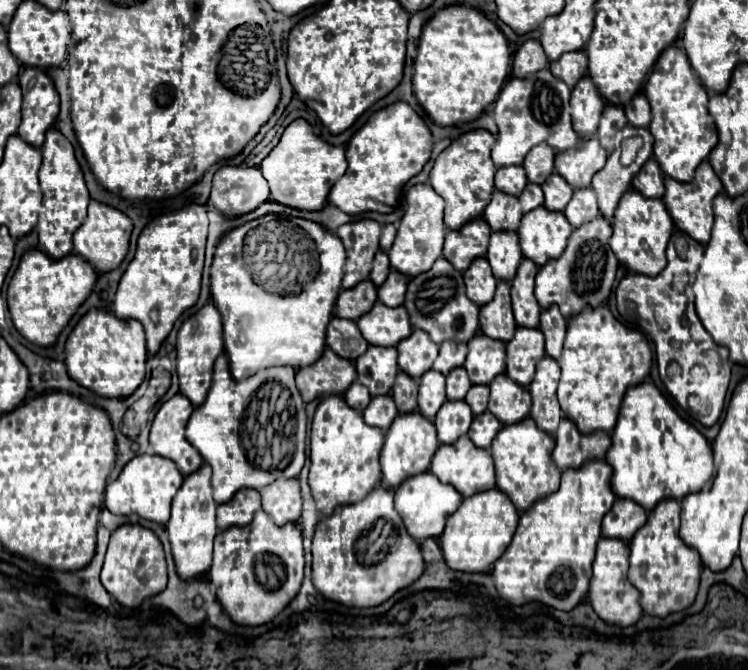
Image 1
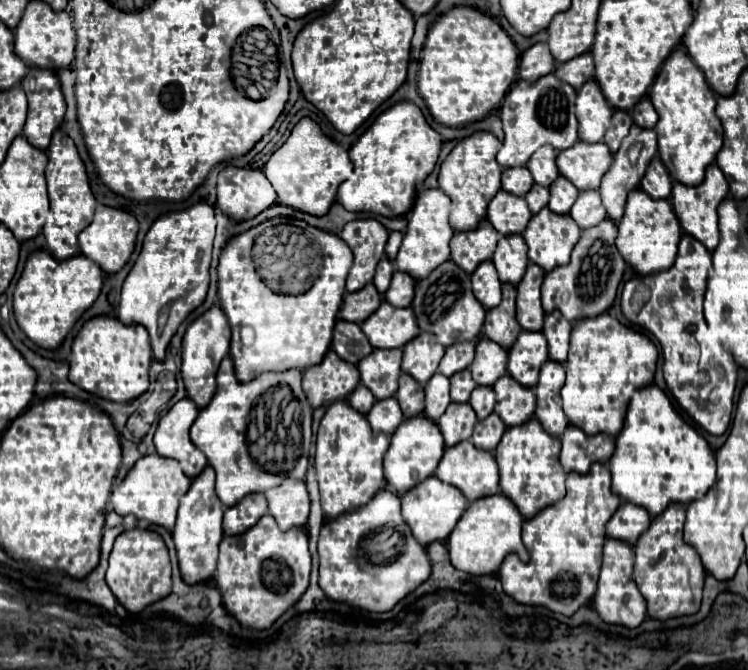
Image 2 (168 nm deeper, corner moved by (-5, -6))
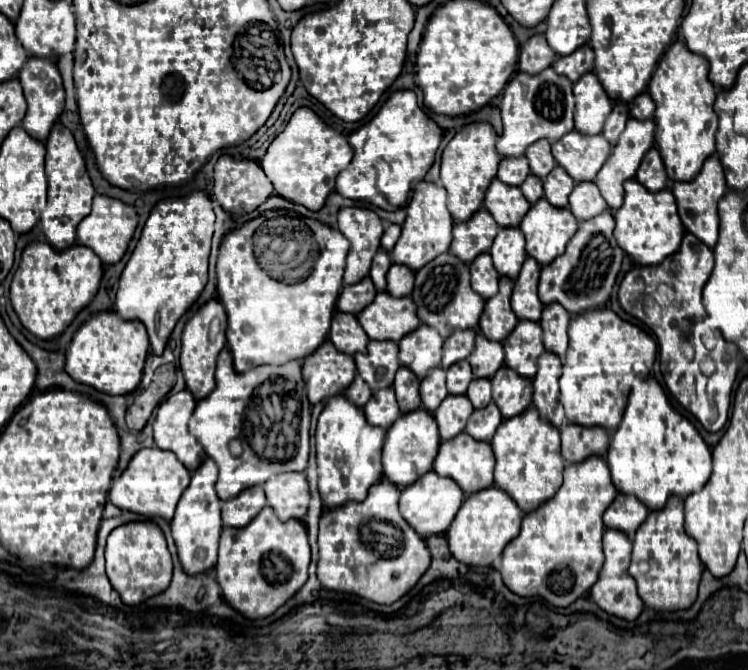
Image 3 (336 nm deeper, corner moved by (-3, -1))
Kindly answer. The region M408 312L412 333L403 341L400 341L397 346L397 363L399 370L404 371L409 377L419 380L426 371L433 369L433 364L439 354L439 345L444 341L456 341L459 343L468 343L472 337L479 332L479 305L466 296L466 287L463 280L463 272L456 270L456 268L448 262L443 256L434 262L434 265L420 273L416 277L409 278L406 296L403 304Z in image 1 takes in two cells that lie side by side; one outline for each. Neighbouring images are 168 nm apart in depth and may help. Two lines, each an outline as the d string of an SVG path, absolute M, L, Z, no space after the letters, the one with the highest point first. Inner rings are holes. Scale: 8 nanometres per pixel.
M443 256L434 262L434 265L429 271L409 278L403 306L408 312L411 326L415 329L422 329L422 331L428 333L430 339L432 339L434 343L437 343L438 346L444 341L468 343L468 341L471 341L472 337L480 331L479 305L476 305L474 301L466 296L463 272L456 270Z
M413 328L409 337L398 343L397 352L399 370L418 381L426 371L433 369L439 346L430 339L428 333Z

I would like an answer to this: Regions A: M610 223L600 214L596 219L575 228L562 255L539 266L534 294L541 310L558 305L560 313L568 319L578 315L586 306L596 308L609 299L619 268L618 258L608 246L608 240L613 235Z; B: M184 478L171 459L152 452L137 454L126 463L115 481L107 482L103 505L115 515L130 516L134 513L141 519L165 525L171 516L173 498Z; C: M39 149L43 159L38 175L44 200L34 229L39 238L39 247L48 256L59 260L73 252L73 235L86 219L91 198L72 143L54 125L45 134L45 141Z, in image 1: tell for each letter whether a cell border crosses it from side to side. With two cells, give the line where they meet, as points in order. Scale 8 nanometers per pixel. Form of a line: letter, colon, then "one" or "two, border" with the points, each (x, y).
A: one
B: one
C: one

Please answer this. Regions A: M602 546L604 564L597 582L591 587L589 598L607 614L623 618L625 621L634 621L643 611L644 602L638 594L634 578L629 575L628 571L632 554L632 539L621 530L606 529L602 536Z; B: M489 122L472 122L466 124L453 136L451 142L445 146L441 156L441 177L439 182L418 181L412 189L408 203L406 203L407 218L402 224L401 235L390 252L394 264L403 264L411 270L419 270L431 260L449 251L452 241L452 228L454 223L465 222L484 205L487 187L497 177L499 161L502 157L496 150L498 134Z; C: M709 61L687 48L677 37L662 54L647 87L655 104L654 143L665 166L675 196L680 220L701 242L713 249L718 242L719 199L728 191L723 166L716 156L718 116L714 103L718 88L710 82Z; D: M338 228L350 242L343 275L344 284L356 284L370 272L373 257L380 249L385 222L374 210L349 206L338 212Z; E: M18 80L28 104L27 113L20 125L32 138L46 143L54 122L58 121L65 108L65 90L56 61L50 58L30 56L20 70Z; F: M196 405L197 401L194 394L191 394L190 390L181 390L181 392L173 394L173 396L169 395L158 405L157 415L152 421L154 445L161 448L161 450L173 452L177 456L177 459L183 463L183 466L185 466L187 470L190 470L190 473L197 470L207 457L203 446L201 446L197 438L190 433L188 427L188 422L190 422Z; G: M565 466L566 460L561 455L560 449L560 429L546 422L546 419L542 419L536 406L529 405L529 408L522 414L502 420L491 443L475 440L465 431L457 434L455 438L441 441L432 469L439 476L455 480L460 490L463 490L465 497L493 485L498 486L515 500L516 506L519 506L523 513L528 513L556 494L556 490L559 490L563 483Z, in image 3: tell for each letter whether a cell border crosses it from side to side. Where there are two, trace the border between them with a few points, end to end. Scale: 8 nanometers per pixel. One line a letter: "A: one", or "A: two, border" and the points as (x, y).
A: one
B: two, border (439, 182), (446, 192), (446, 207), (454, 222)
C: two, border (715, 153), (702, 163), (702, 166), (693, 178), (687, 181), (674, 180), (671, 182)
D: one
E: one
F: one
G: two, border (490, 443), (494, 457), (494, 484)

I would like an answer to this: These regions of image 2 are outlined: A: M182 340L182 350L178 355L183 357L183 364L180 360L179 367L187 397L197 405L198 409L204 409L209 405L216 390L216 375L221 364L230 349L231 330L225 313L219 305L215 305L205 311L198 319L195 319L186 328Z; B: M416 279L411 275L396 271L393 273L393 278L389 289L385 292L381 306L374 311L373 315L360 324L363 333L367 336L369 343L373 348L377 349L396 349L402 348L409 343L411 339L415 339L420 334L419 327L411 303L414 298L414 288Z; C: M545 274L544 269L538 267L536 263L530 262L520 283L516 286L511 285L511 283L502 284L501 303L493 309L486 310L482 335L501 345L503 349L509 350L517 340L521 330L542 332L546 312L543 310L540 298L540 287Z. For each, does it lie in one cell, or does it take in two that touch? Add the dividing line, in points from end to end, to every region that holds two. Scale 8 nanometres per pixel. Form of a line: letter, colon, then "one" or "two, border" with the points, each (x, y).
A: one
B: two, border (383, 300), (398, 307), (410, 306)
C: two, border (516, 286), (515, 317), (522, 329)

